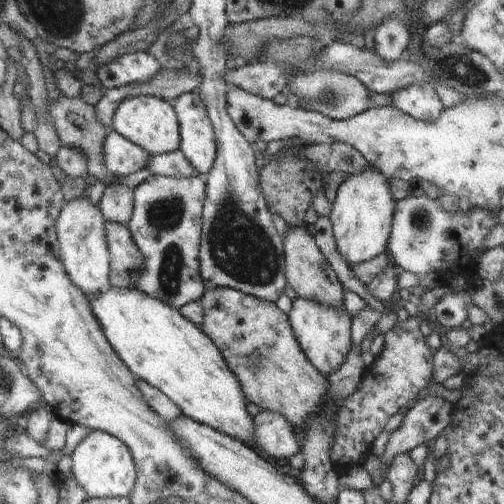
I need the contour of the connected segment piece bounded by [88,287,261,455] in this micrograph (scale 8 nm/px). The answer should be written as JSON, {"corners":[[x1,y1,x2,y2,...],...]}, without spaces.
{"corners":[[110,287,98,298,94,296,88,300,106,340,133,375,160,390,186,417,261,454,254,442,254,418,248,413,249,403,240,380,228,368,216,344,200,327,183,318,172,305,130,287]]}

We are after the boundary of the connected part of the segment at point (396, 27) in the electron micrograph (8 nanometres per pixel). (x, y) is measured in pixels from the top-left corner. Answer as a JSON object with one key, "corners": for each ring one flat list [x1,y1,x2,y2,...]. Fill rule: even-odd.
{"corners":[[384,18,374,31,374,51,382,62,396,62,403,57,410,43,410,29,402,26,396,18]]}

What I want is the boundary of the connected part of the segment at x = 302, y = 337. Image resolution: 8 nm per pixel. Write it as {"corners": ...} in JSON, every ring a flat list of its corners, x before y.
{"corners":[[297,298,294,300,294,306,288,316,288,322,300,350,304,352,304,358,308,358,310,366,314,366,314,370,320,372,322,376,330,376,332,372,336,372,340,368,340,364,344,362,346,353,351,348,350,342,350,314,345,309,332,310,324,304,317,301,304,300]]}

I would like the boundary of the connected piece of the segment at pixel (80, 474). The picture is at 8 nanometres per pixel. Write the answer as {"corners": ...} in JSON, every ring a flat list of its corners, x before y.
{"corners":[[92,431,92,434,84,436,84,440,76,446,72,454,72,471,76,484,88,494,88,498,124,498,130,496,136,480,136,468,128,446,110,434,103,431]]}

